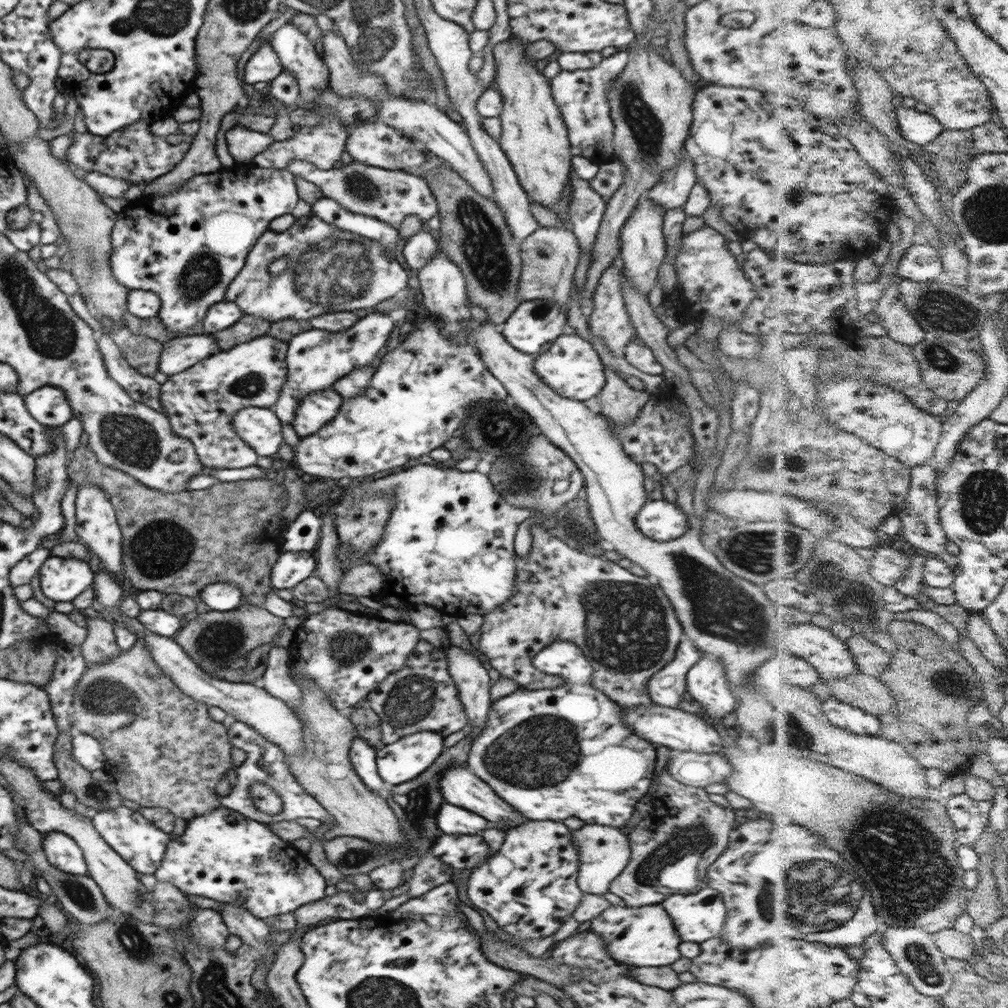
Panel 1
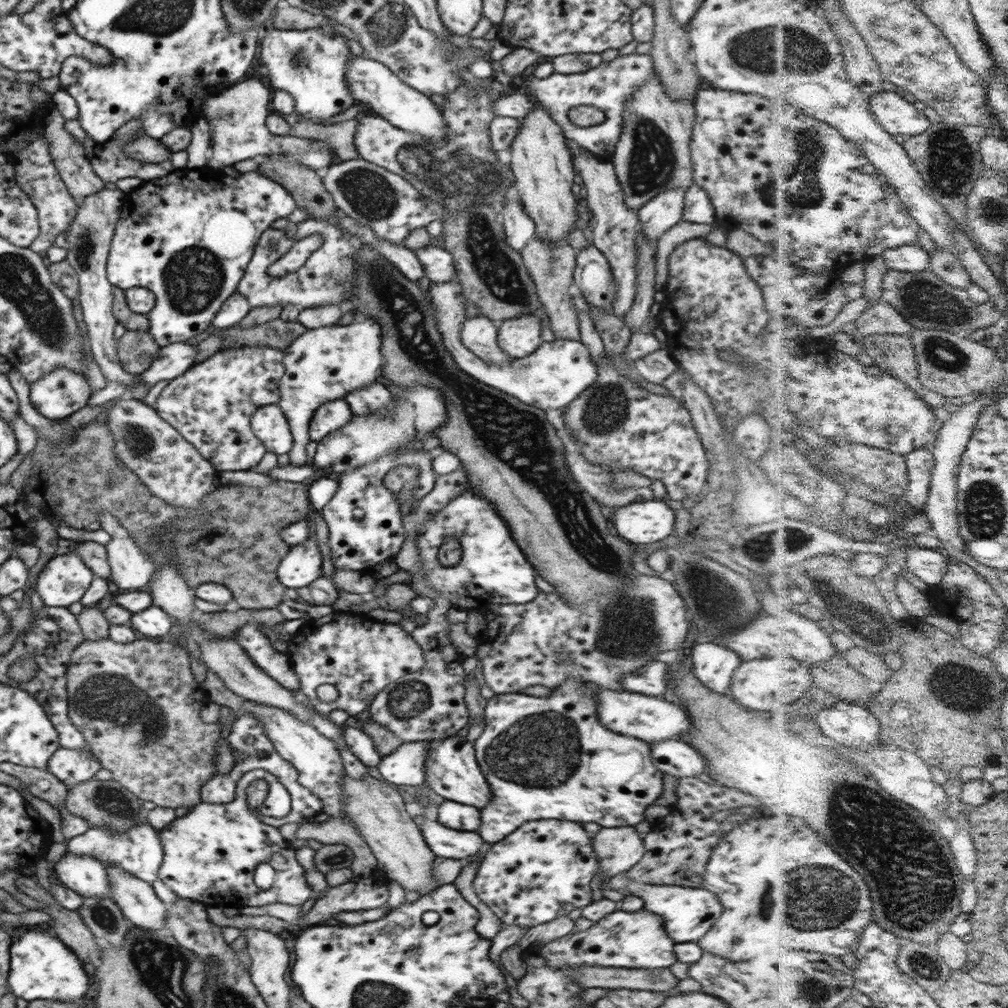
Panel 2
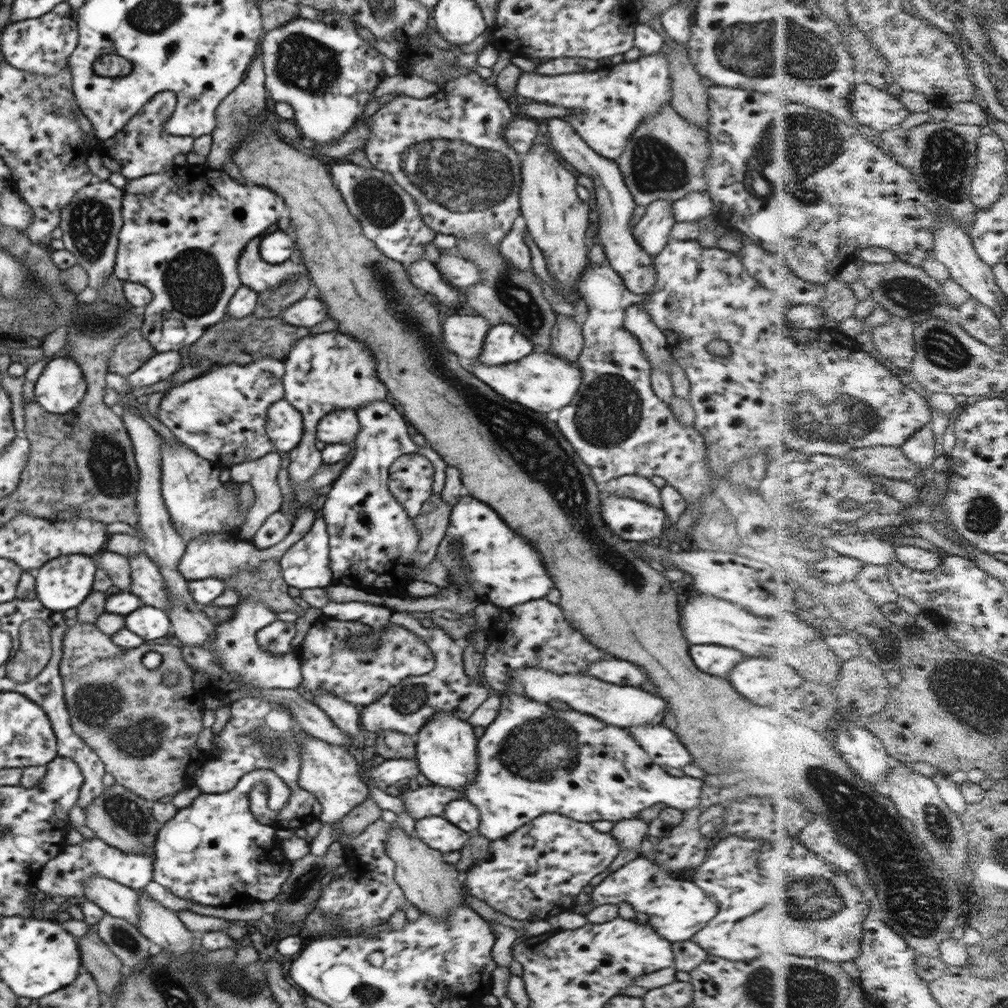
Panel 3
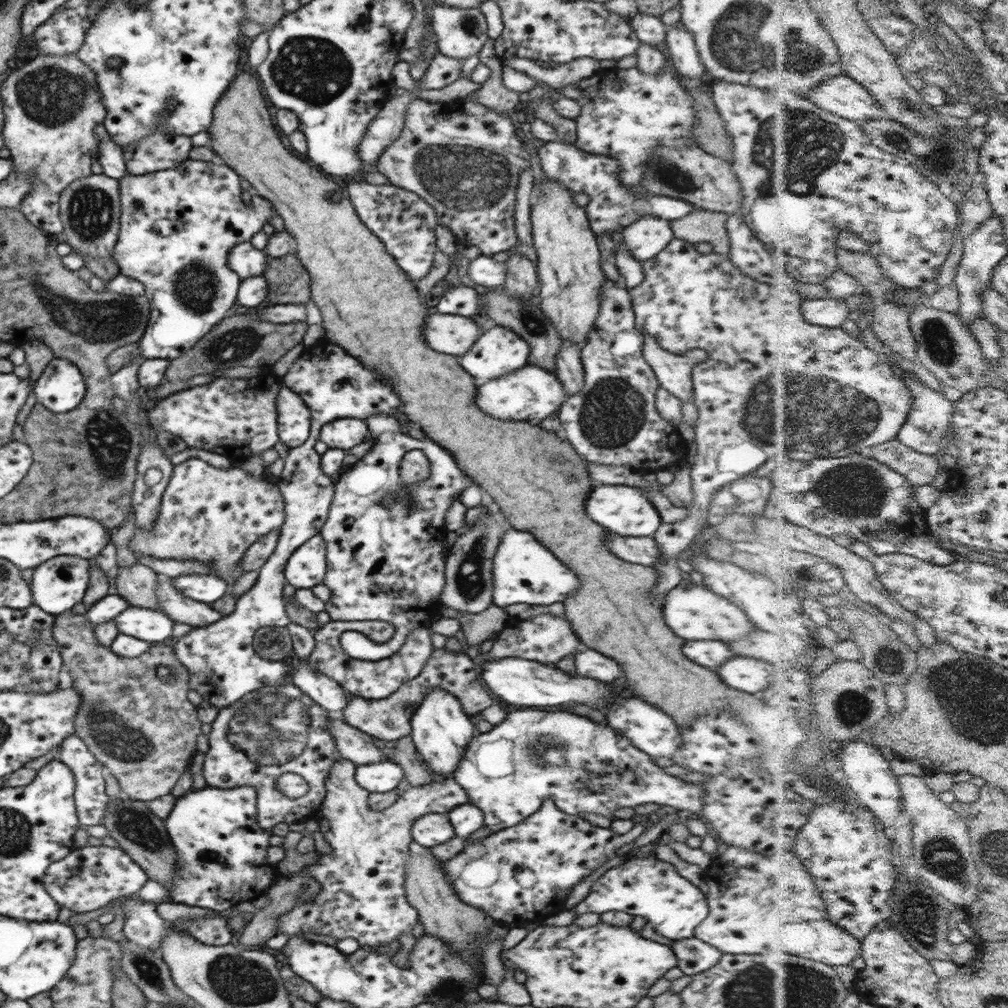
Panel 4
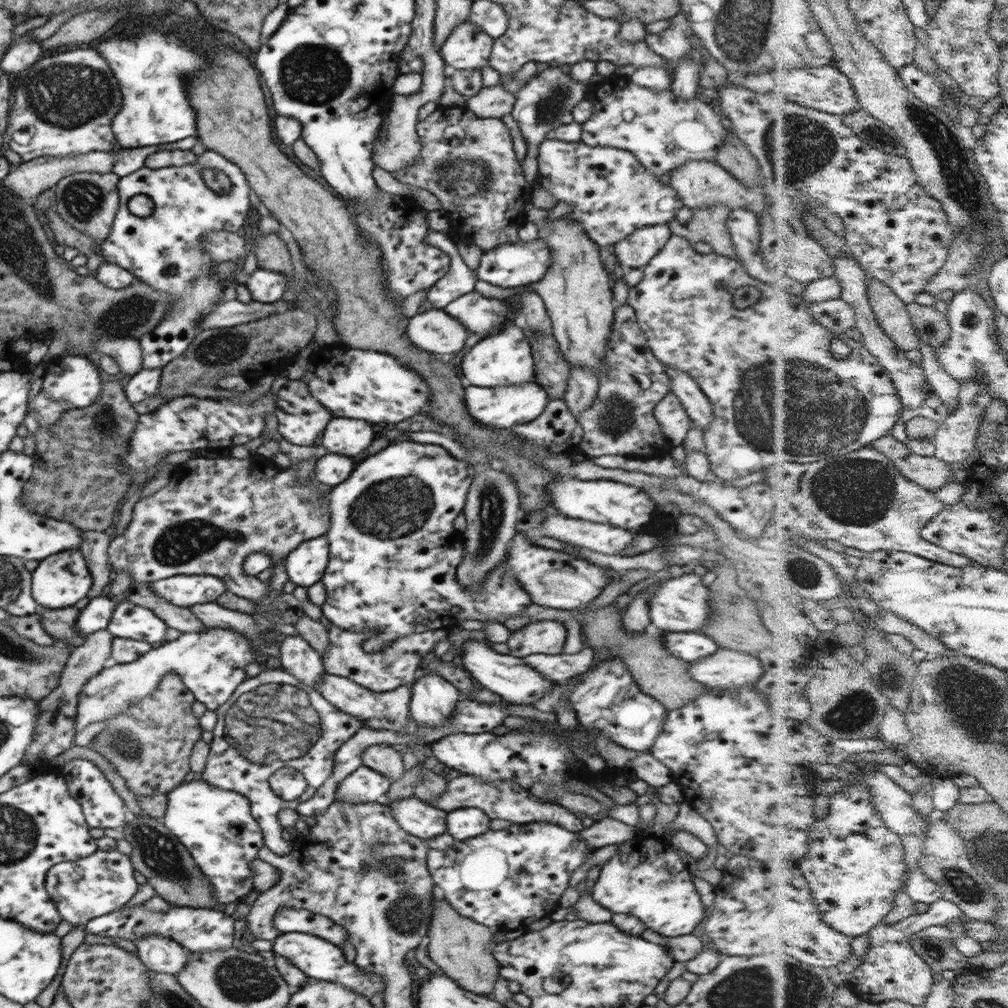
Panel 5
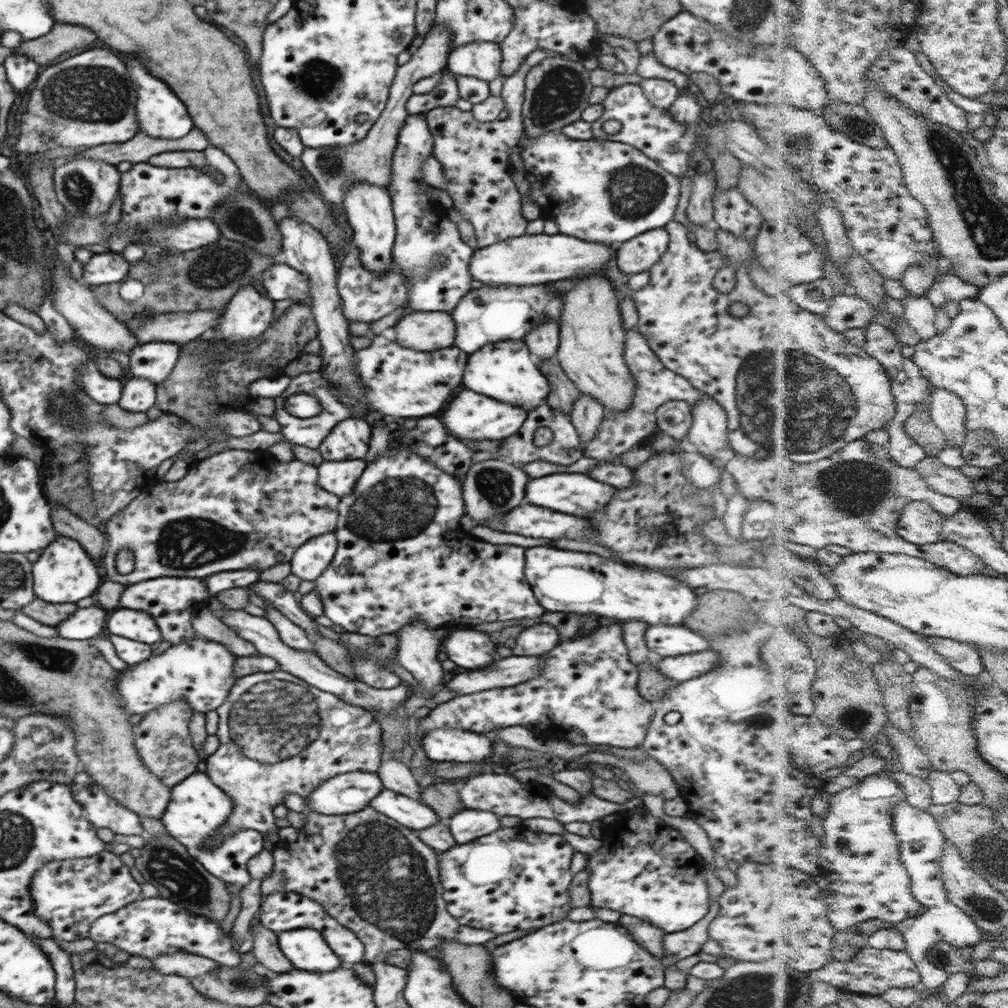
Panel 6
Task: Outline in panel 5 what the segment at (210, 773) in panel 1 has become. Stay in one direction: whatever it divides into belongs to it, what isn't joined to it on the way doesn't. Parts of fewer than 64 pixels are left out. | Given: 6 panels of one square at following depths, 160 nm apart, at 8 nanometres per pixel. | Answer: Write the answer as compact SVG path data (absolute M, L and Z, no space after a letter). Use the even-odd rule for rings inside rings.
M74 606L59 608L58 610L42 607L37 610L45 631L56 638L58 644L61 643L62 646L68 646L68 648L70 648L70 644L64 645L63 643L81 635L81 632L77 629L77 618L80 611ZM166 674L150 696L131 704L124 714L104 720L104 730L89 747L108 759L126 781L133 795L168 795L183 783L189 769L188 758L203 732L191 712L195 701L176 674Z

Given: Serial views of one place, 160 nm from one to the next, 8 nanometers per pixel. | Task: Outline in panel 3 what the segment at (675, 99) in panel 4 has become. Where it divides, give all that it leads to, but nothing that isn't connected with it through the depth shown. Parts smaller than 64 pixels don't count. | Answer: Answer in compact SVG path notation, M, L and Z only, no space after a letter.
M663 52L622 61L610 68L592 72L575 72L544 76L526 72L517 80L516 95L526 101L580 108L580 113L562 117L582 140L600 156L615 161L628 144L634 129L662 105L671 102L671 76Z

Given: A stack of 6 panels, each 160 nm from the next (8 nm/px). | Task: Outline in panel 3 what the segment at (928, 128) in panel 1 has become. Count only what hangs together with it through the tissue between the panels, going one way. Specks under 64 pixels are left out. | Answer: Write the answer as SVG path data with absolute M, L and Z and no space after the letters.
M860 81L851 94L851 101L857 119L881 133L904 124L913 113L899 96Z

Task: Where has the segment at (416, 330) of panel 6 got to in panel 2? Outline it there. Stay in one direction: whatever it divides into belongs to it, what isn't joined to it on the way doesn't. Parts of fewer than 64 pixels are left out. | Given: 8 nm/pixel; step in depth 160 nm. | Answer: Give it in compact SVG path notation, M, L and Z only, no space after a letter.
M483 315L466 318L460 331L462 344L480 360L490 364L512 361L498 344L498 325Z

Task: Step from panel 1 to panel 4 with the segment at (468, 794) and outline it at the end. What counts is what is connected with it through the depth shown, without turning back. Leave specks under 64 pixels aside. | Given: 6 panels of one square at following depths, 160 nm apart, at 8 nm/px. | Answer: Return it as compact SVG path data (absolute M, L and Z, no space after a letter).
M430 689L428 693L424 693L423 701L414 711L410 724L409 735L418 754L421 754L422 762L432 768L432 772L447 774L447 776L452 776L466 752L466 747L470 744L470 739L477 734L476 726L464 713L459 700L442 689Z

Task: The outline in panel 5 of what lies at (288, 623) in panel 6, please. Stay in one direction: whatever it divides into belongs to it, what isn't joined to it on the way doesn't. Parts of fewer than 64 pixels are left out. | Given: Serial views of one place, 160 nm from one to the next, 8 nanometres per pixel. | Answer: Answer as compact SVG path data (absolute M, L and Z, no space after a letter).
M296 633L287 636L278 644L276 652L282 664L281 668L288 675L294 676L312 689L318 687L325 668L321 654L310 647L304 638Z

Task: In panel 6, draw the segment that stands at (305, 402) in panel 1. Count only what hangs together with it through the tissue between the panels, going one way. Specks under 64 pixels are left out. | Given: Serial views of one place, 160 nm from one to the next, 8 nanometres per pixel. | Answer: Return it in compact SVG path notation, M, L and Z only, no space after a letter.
M362 418L344 419L332 428L317 450L327 461L363 459L368 455L371 428Z

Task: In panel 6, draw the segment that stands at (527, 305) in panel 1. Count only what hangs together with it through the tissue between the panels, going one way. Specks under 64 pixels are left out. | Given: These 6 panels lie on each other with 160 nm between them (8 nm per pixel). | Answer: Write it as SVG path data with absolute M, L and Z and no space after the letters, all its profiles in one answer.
M503 340L496 344L488 343L469 355L467 360L464 370L466 388L502 402L518 405L529 412L540 404L546 404L548 379L541 373L525 341Z

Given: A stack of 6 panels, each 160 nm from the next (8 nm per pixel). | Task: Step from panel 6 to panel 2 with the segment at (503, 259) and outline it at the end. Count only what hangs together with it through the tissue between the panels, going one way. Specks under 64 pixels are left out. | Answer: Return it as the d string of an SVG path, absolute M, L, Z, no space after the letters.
M434 242L426 248L415 251L425 272L425 279L434 283L445 283L456 279L455 262L448 251Z

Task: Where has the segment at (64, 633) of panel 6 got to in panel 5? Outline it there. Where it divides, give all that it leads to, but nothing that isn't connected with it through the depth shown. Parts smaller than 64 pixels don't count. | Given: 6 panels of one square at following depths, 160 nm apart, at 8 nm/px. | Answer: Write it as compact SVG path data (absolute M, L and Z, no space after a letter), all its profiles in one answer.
M106 596L94 598L88 606L80 611L77 618L77 629L81 632L81 636L87 637L93 632L106 629L117 603L115 598L110 600Z

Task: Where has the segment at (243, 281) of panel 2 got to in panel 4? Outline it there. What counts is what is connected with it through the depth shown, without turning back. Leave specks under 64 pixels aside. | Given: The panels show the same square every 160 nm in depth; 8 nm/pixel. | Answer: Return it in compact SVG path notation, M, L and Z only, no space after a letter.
M251 242L236 245L229 254L229 267L241 278L258 276L265 272L268 258L257 250Z

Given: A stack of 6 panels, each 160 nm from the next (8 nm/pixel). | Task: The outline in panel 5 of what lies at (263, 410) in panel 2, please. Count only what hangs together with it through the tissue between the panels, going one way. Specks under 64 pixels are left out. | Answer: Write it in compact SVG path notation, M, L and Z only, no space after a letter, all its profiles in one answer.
M291 380L277 392L274 414L278 418L278 432L294 445L310 449L320 437L328 421L333 418L309 392L305 382Z

